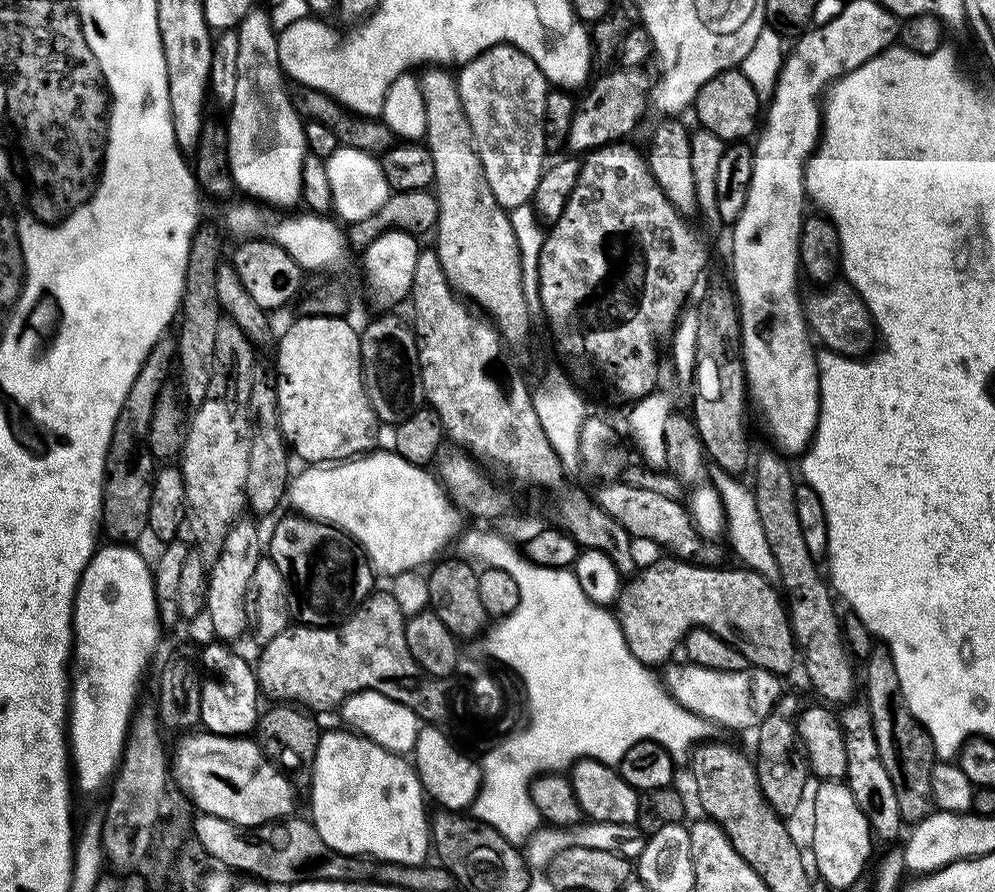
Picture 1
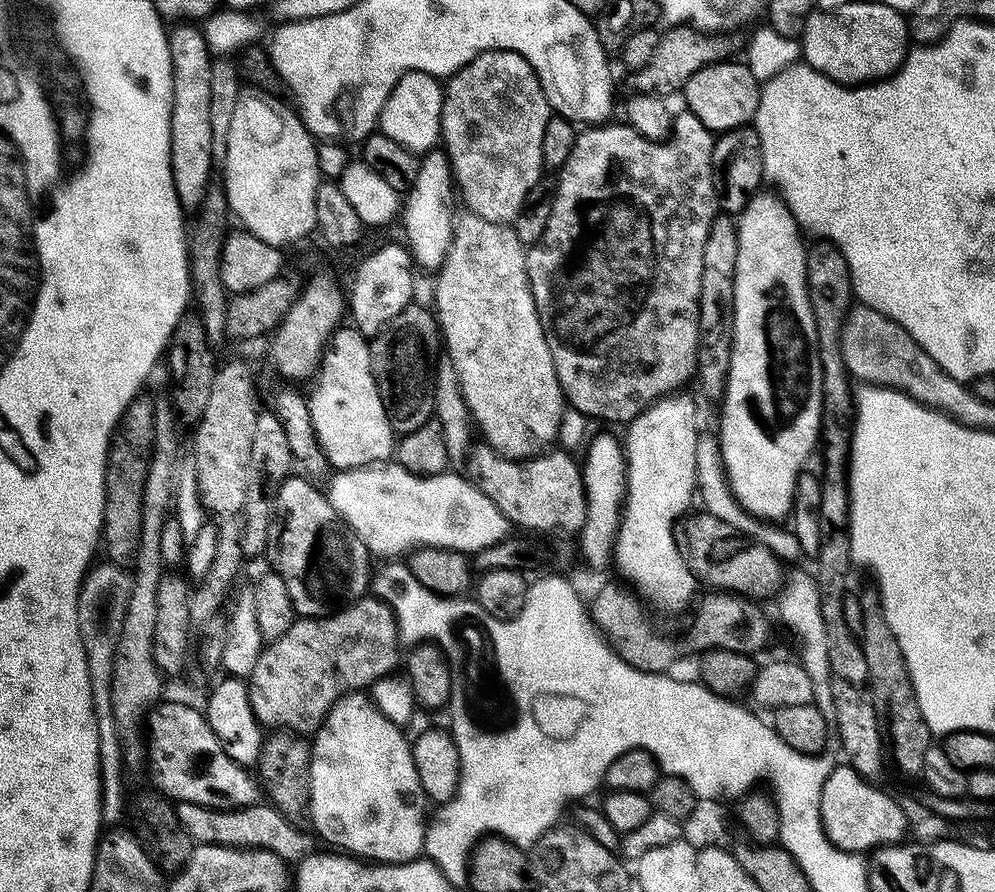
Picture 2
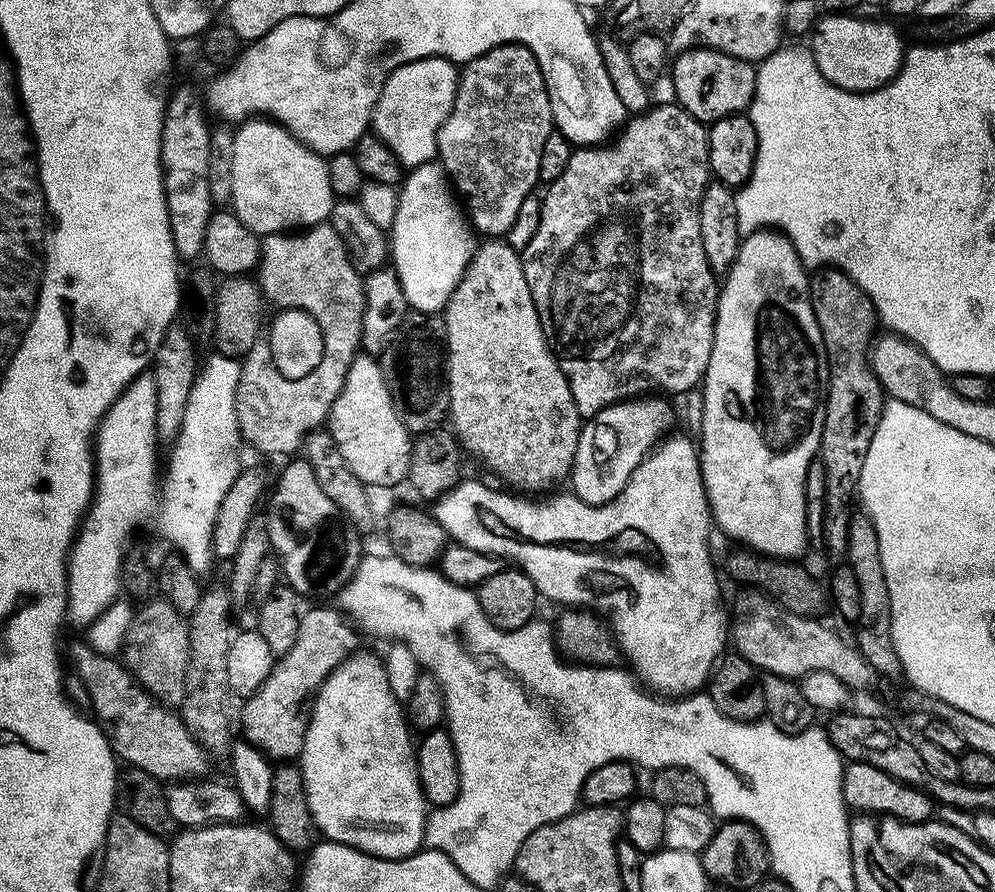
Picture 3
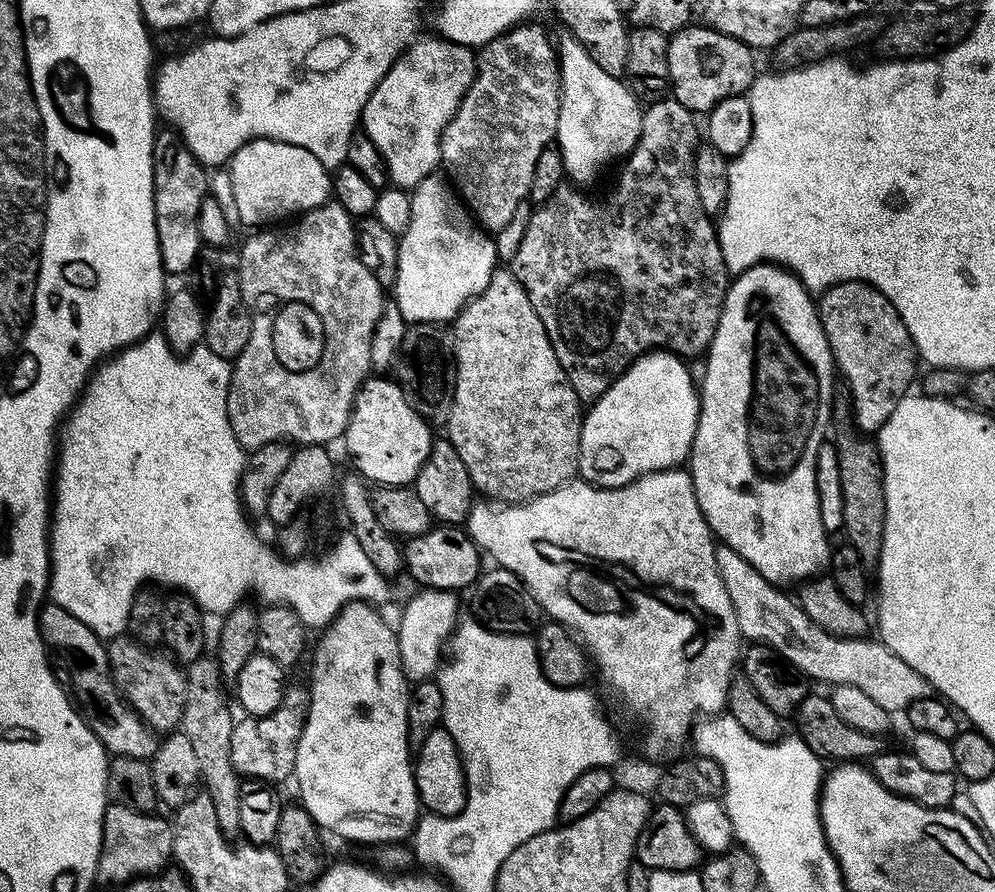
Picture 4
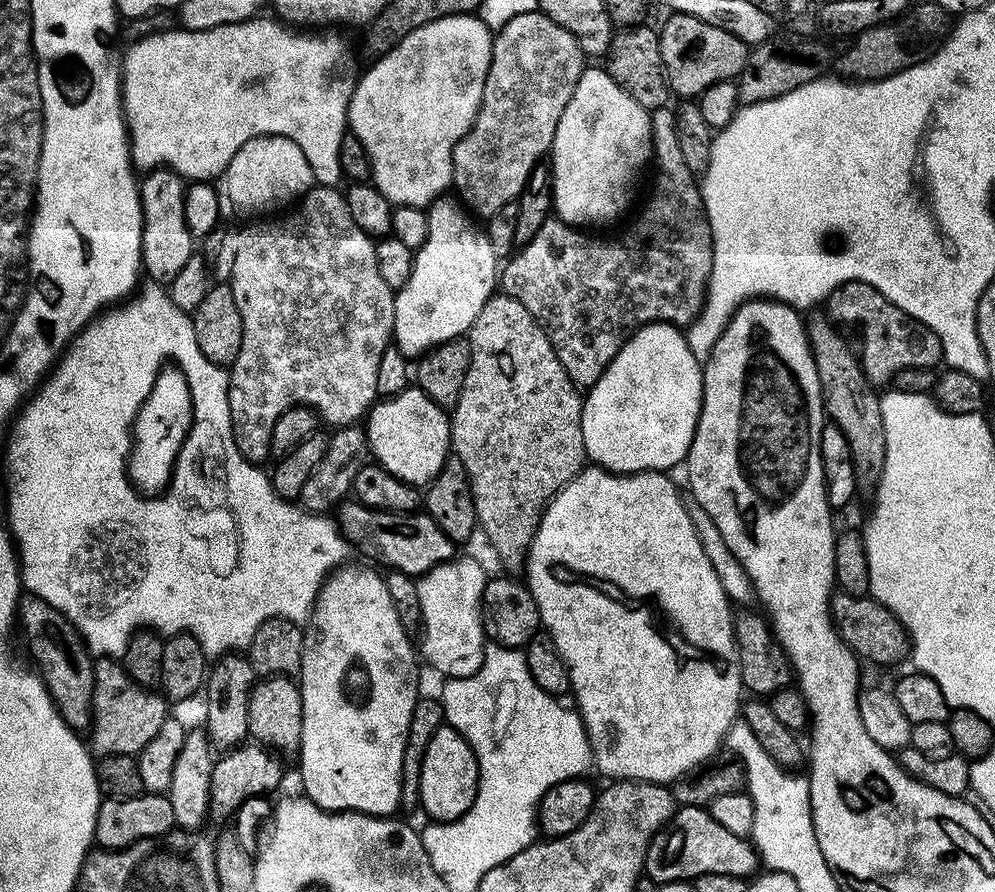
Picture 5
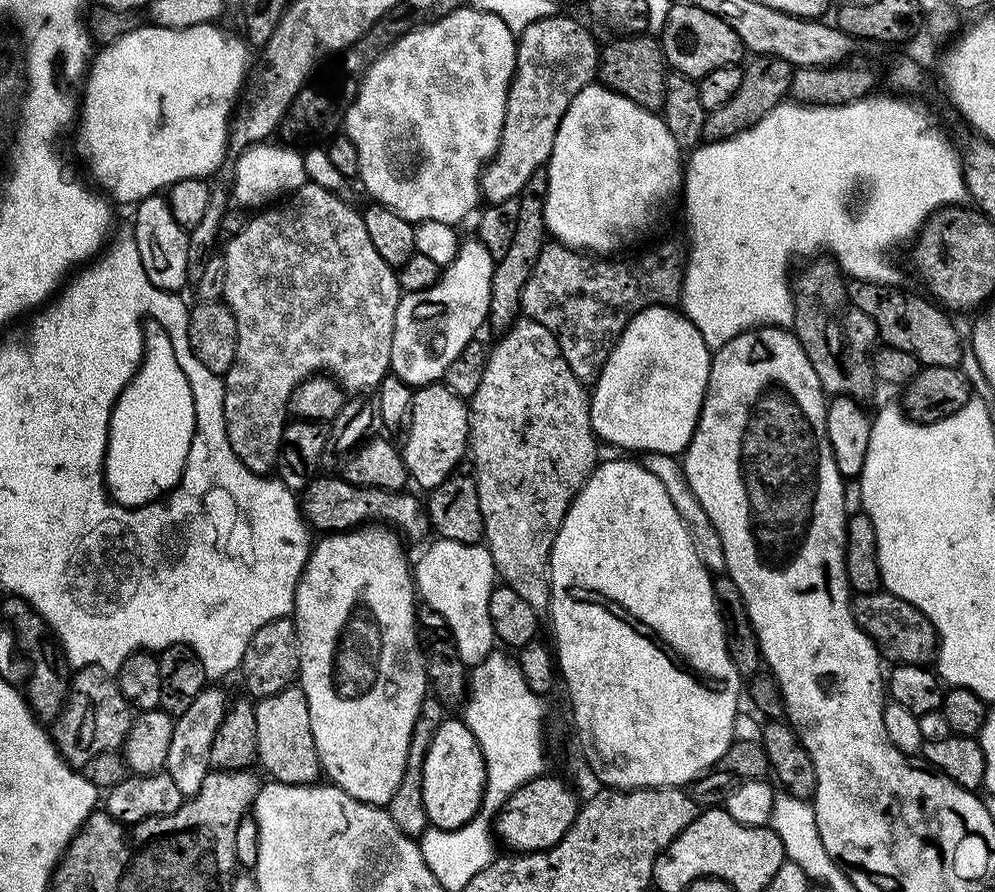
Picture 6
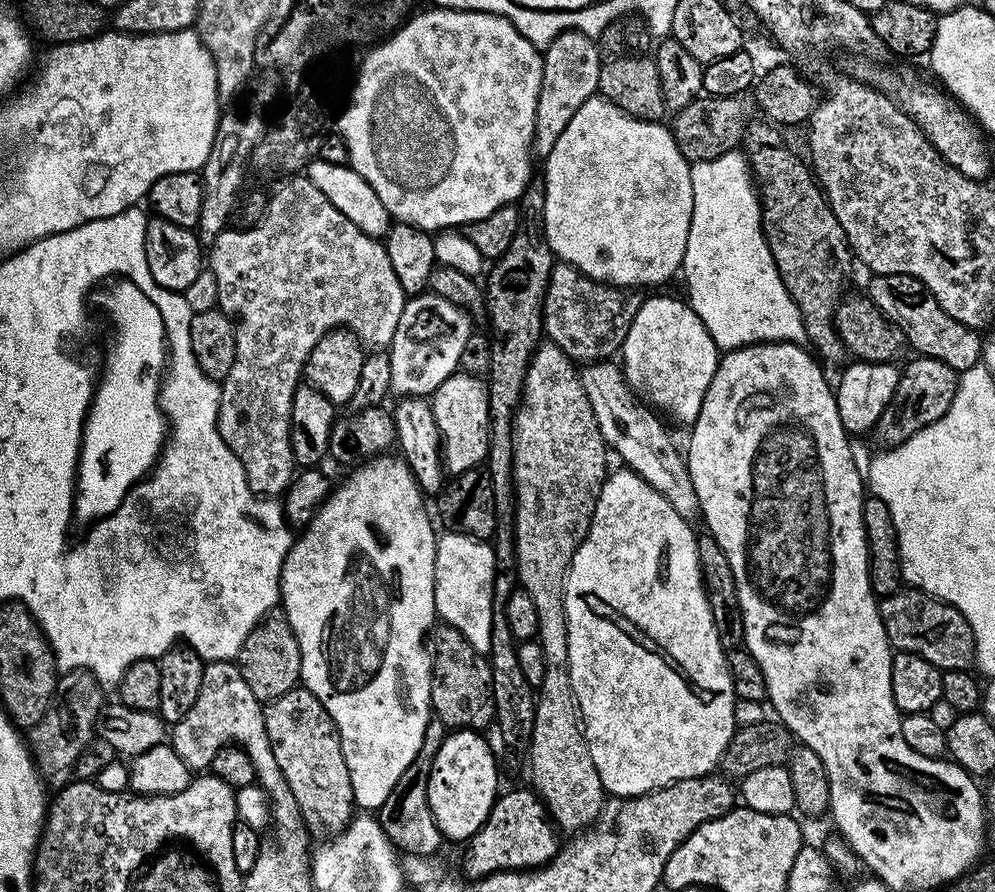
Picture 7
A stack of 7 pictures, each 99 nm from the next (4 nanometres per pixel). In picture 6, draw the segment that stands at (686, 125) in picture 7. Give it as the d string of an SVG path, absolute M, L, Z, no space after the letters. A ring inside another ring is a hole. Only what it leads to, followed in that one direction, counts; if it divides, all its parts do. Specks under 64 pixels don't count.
M756 56L752 61L752 65L744 68L742 86L738 86L734 98L730 98L726 106L718 106L718 110L705 115L704 136L709 141L728 141L731 136L737 136L747 128L754 127L762 118L766 118L766 114L770 114L770 110L777 108L789 93L794 71L790 62L778 56Z

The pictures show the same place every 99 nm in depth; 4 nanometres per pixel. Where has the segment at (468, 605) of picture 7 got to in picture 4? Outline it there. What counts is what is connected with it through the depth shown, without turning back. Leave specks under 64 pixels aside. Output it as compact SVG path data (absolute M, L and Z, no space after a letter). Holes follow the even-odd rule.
M420 590L417 593L417 596L409 598L408 605L400 616L400 625L397 623L394 628L400 651L400 668L410 682L419 682L437 675L442 664L440 655L443 652L445 655L446 645L455 632L461 615L460 604L456 601L457 593L435 590Z

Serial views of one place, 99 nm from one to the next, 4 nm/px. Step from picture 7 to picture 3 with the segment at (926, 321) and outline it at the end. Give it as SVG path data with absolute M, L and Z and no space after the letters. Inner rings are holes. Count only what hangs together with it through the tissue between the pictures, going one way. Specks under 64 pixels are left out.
M821 267L811 273L808 293L822 330L822 342L828 359L828 397L824 403L824 439L818 459L826 474L826 514L824 543L832 556L847 557L848 531L854 515L852 500L857 499L863 463L870 450L875 428L883 416L886 393L869 367L869 349L878 332L878 317L872 299L843 271Z

